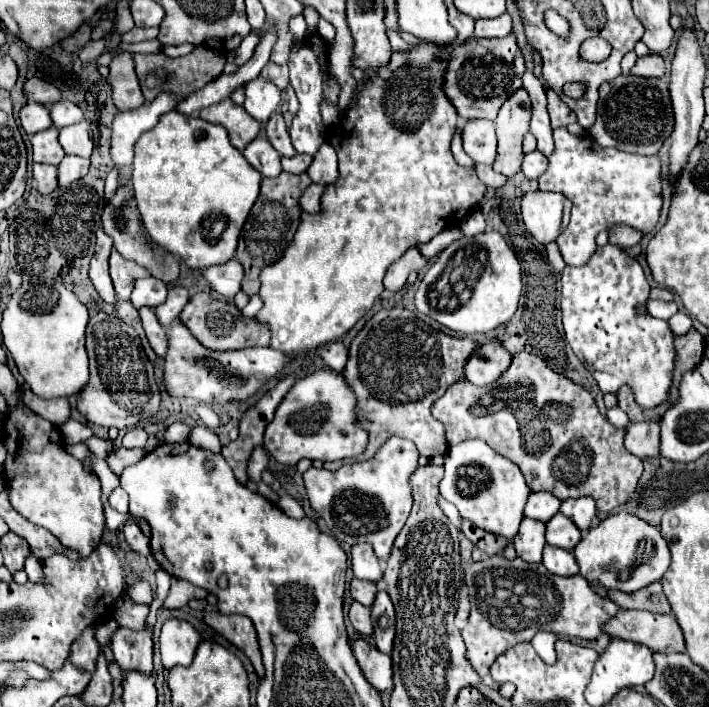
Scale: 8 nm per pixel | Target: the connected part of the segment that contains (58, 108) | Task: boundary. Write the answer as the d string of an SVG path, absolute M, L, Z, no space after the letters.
M62 99L58 103L54 103L50 107L50 117L52 117L52 123L56 129L62 129L62 127L68 127L68 125L74 125L78 121L82 121L82 111L78 105L74 105L72 101L68 99Z

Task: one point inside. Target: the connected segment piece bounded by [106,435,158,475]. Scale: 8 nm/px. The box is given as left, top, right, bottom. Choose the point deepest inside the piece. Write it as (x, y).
(117, 459)

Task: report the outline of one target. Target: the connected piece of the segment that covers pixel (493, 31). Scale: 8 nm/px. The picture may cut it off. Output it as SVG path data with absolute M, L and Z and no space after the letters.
M508 13L496 17L496 19L478 19L474 37L506 37L512 31L512 19Z

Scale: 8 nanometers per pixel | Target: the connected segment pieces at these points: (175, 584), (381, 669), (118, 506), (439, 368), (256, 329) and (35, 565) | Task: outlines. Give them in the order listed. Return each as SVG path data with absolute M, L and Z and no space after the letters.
M172 579L172 585L170 585L170 595L166 597L162 609L182 609L184 605L188 605L190 599L204 599L208 593L200 587L194 587L186 581L180 581L180 579Z
M358 639L352 643L354 657L364 671L364 677L372 687L378 691L388 691L394 687L392 683L392 659L390 655L384 655L382 651L376 649L374 643L366 639Z
M116 487L116 489L110 493L108 503L110 503L112 509L116 509L116 511L120 511L120 513L128 513L128 495L126 495L126 491L124 491L122 487Z
M394 307L394 309L382 309L372 315L370 321L362 327L362 331L354 337L350 349L348 349L348 361L346 367L342 369L344 381L350 385L354 391L358 403L356 403L356 421L360 429L368 433L368 447L360 455L360 461L370 459L376 449L384 443L388 435L400 435L418 447L420 455L424 457L434 457L434 455L444 455L448 451L446 443L446 429L444 425L432 417L430 407L432 403L444 395L448 385L460 377L464 377L464 359L468 359L468 353L476 349L476 341L472 339L458 339L450 337L442 331L432 329L428 323L418 319L418 315L410 309L404 307Z
M196 293L184 311L180 313L180 319L184 325L200 339L200 343L206 343L206 347L212 349L242 349L242 347L268 347L270 345L270 329L260 323L254 317L244 317L242 311L232 303L224 299L214 299L208 293Z
M28 557L26 573L28 573L28 579L32 583L46 583L46 577L44 577L44 571L42 571L42 563L36 557Z

